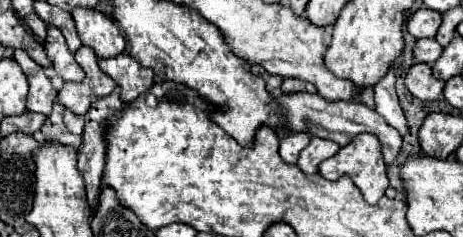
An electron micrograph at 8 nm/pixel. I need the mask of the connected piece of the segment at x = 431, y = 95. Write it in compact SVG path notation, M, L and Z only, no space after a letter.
M414 64L408 70L406 86L410 94L418 100L436 100L444 90L444 82L434 78L432 68L428 64Z

